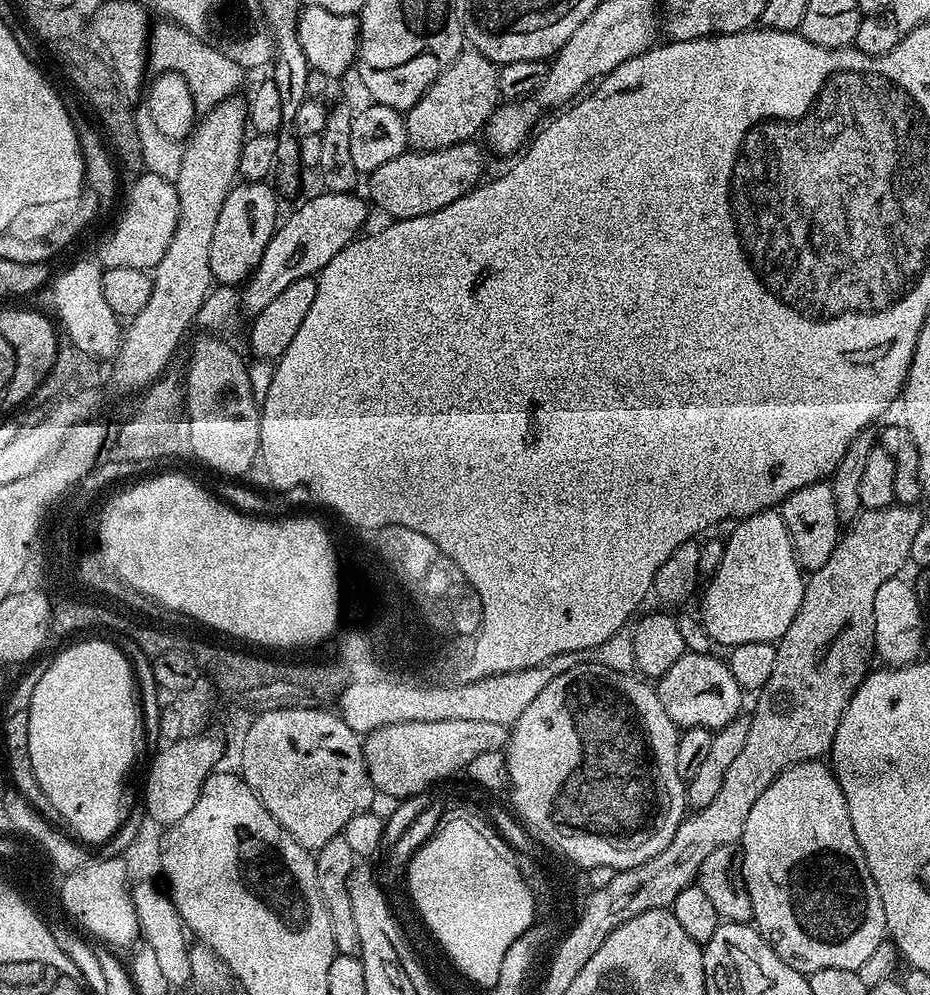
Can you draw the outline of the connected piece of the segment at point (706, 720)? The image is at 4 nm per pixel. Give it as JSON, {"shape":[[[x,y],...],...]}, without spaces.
{"shape":[[[686,650],[666,674],[662,674],[654,684],[666,714],[681,729],[707,728],[715,730],[726,726],[734,717],[741,715],[740,696],[742,689],[734,682],[727,663],[716,656],[707,656],[704,652]]]}

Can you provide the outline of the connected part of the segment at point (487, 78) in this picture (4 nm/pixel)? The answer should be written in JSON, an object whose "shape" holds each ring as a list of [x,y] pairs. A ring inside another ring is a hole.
{"shape":[[[475,50],[460,52],[404,116],[408,148],[429,152],[469,143],[483,133],[500,99],[497,65]]]}

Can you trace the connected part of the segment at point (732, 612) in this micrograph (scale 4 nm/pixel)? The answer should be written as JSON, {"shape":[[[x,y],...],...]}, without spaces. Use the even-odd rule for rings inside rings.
{"shape":[[[769,510],[753,516],[745,516],[735,525],[732,537],[724,540],[722,562],[718,562],[718,570],[707,581],[708,589],[699,597],[700,620],[704,623],[704,632],[712,640],[720,644],[735,646],[746,642],[779,642],[782,634],[790,630],[790,622],[794,622],[794,614],[798,614],[798,606],[802,606],[802,594],[806,583],[805,573],[794,554],[794,546],[790,542],[790,534],[786,530],[786,522],[779,511]]]}

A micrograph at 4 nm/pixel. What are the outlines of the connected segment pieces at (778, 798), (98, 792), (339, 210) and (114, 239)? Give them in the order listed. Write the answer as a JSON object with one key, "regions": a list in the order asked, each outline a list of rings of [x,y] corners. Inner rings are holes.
{"regions":[[[[823,759],[807,760],[801,764],[795,764],[786,769],[766,790],[762,790],[762,798],[754,802],[754,807],[750,809],[750,814],[746,818],[746,826],[742,830],[738,841],[740,857],[742,858],[742,870],[746,878],[746,888],[750,890],[750,906],[752,907],[752,920],[754,927],[786,966],[794,970],[811,974],[818,970],[850,970],[851,972],[860,969],[862,964],[874,953],[878,944],[883,942],[888,936],[888,927],[886,926],[886,914],[882,910],[882,898],[878,894],[878,886],[870,874],[870,866],[862,854],[862,846],[858,846],[858,838],[854,838],[854,826],[850,822],[850,810],[846,798],[842,794],[842,786],[838,782],[835,772]]],[[[84,640],[81,644],[72,644],[65,652],[60,652],[48,664],[48,669],[36,680],[36,685],[32,688],[32,697],[28,700],[26,711],[28,713],[28,725],[30,726],[30,762],[34,766],[34,774],[38,778],[38,786],[50,798],[50,802],[62,814],[67,831],[78,839],[85,840],[88,844],[99,846],[105,844],[118,830],[122,819],[122,807],[120,799],[124,796],[124,775],[128,772],[128,767],[132,764],[132,759],[136,756],[136,726],[138,730],[138,688],[134,683],[133,665],[128,665],[128,660],[112,644],[107,644],[104,640]]],[[[320,190],[317,196],[300,204],[288,217],[283,217],[276,233],[270,238],[258,266],[242,288],[238,304],[248,315],[255,318],[298,278],[315,277],[351,240],[357,239],[360,227],[368,220],[368,208],[363,195],[356,192],[330,192]]],[[[143,171],[135,177],[132,189],[124,200],[124,209],[112,228],[112,233],[100,244],[98,260],[104,268],[114,266],[130,266],[155,270],[158,262],[166,254],[166,246],[170,246],[170,238],[174,238],[174,230],[178,226],[178,194],[173,181],[158,178],[158,174]]]]}

